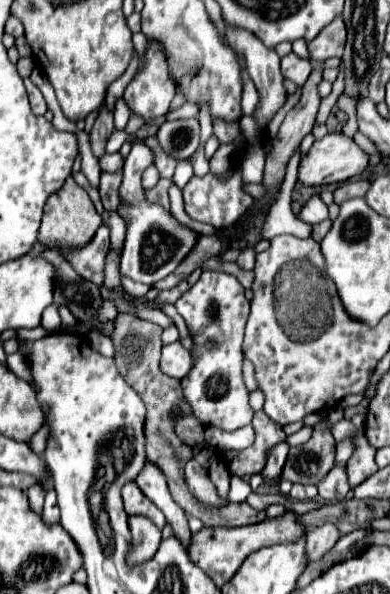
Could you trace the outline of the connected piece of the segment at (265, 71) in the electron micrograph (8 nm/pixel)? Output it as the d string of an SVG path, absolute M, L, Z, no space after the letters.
M225 24L225 36L227 36L227 42L229 46L235 50L235 52L241 52L241 56L245 56L245 68L251 76L251 80L255 82L259 94L261 94L261 104L255 112L255 118L257 122L265 128L269 124L269 120L273 118L273 114L285 104L287 100L287 94L285 94L285 88L283 88L283 76L281 76L281 70L279 70L279 56L275 50L271 48L265 48L265 44L261 44L261 40L257 40L257 36L249 36L249 32L245 32L241 28L241 32L237 32L237 28L229 28L229 24Z

